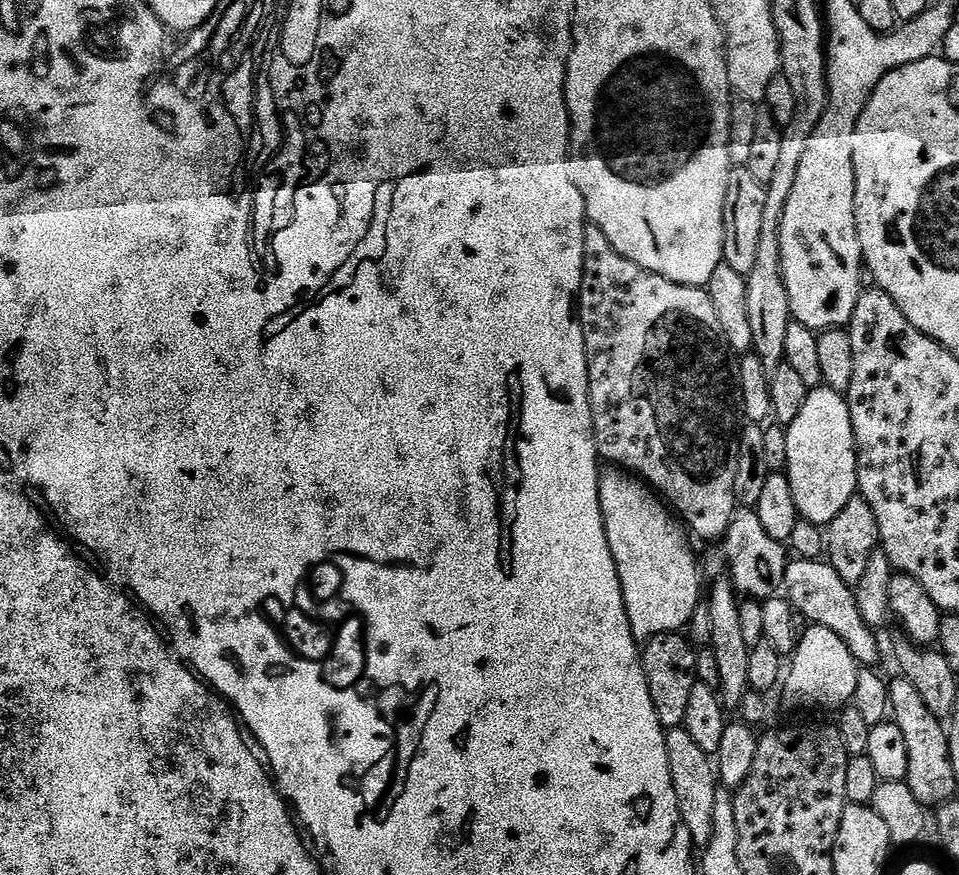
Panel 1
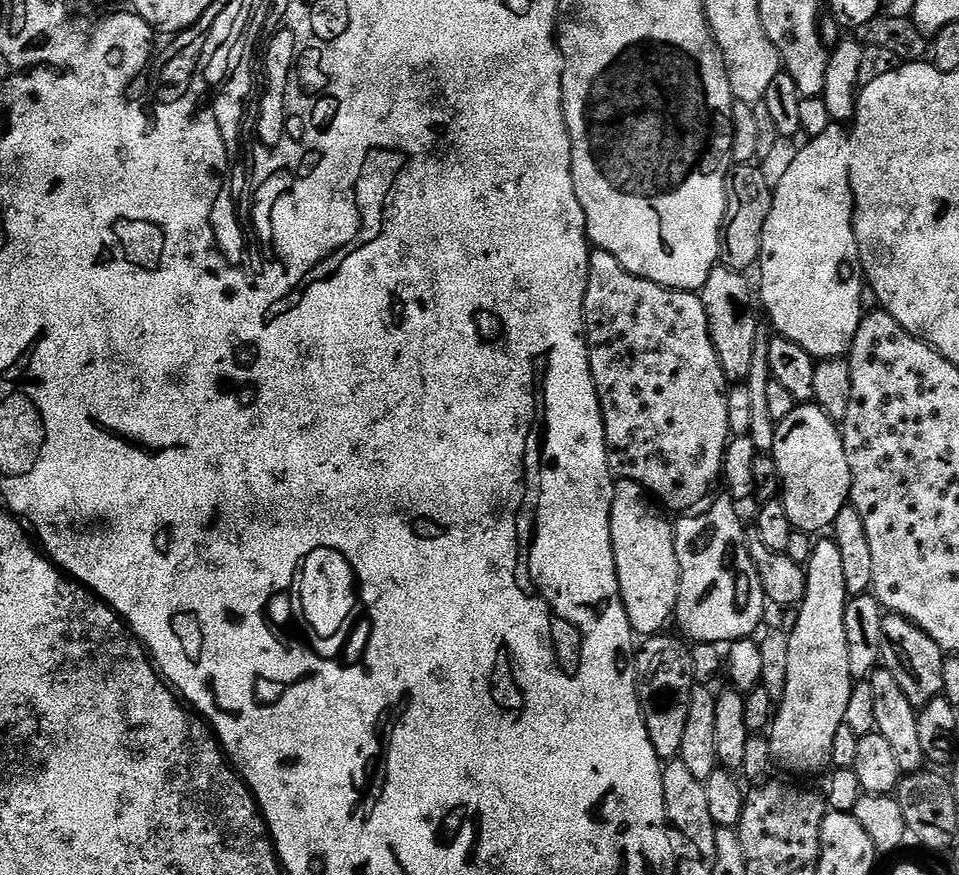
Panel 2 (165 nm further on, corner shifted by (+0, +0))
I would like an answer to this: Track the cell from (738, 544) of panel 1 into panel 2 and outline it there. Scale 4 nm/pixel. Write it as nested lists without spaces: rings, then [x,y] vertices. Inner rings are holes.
[[[722,494],[712,505],[709,506],[708,512],[704,512],[701,516],[692,516],[696,514],[684,514],[680,521],[675,521],[674,531],[676,534],[676,553],[678,554],[678,570],[680,571],[680,585],[678,586],[678,598],[676,599],[676,611],[674,613],[675,623],[680,623],[680,628],[685,632],[683,635],[689,641],[698,644],[715,644],[717,646],[727,646],[733,640],[747,640],[755,637],[761,631],[760,623],[764,620],[764,604],[766,605],[766,597],[762,590],[762,578],[756,569],[754,558],[748,549],[749,533],[744,532],[744,524],[740,521],[740,516],[736,513],[737,505],[728,494]]]

